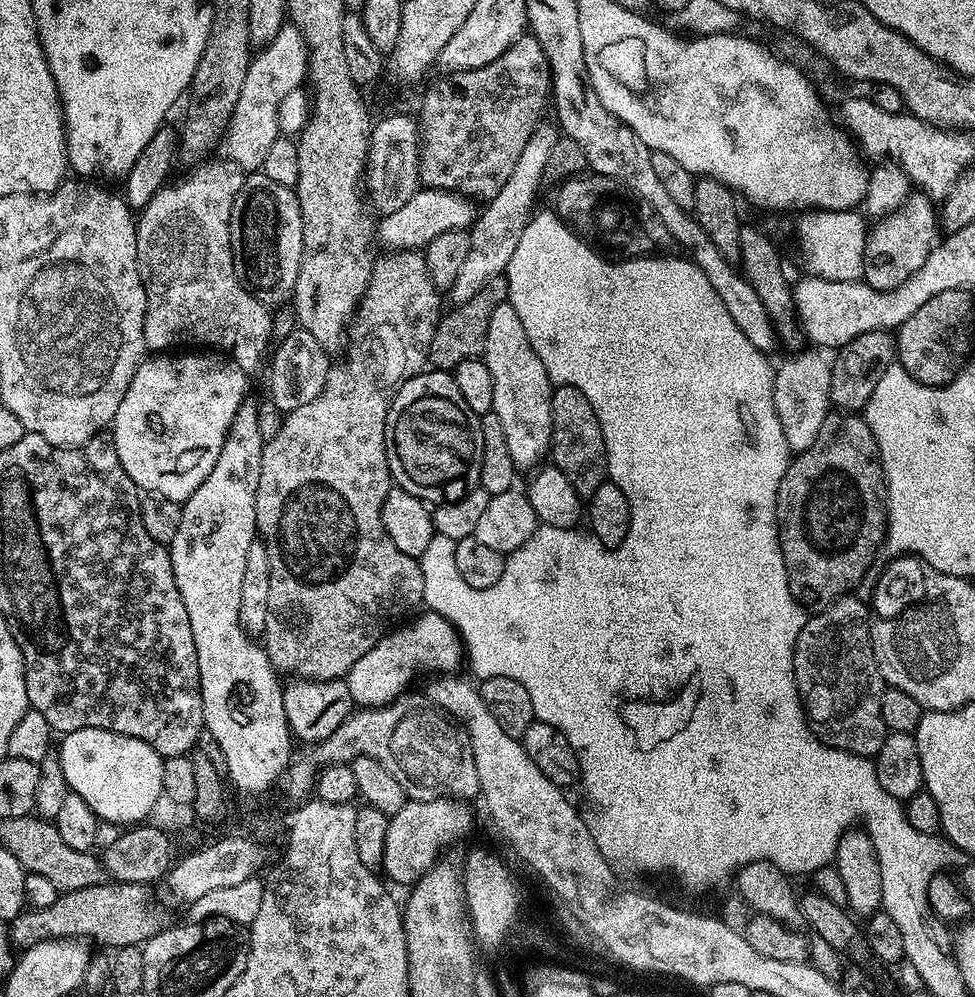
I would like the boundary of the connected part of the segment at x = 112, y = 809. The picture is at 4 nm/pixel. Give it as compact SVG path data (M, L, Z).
M83 728L59 737L58 755L70 791L78 794L101 821L124 824L120 826L139 825L151 817L148 815L152 807L164 796L162 766L165 757L138 738L101 728Z

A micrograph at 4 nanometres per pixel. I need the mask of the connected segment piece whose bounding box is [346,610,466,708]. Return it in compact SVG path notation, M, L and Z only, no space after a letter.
M424 610L420 614L417 620L409 619L403 626L389 632L370 651L362 654L358 662L354 662L346 677L353 705L360 708L382 707L407 693L408 683L419 672L452 674L457 671L456 667L466 656L460 633L437 612Z

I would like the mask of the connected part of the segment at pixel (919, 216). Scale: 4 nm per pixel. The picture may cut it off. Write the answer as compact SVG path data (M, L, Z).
M909 195L899 211L879 217L873 223L876 225L867 229L864 241L863 283L877 288L879 292L890 292L918 270L918 266L931 254L938 240L938 212L932 207L933 203L923 195Z

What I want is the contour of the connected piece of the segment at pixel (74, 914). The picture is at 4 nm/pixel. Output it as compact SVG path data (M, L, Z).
M105 882L86 886L82 890L60 894L57 895L54 902L50 902L50 906L45 908L29 907L18 913L8 924L8 939L20 950L47 940L74 940L77 938L87 938L89 941L97 940L100 946L107 946L112 950L115 950L114 948L128 948L131 944L143 945L144 941L149 940L154 934L158 934L162 927L160 910L152 902L152 891L153 889L147 884Z

